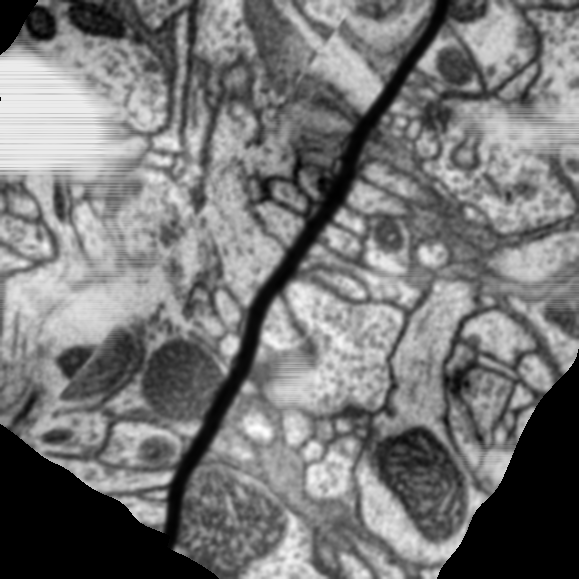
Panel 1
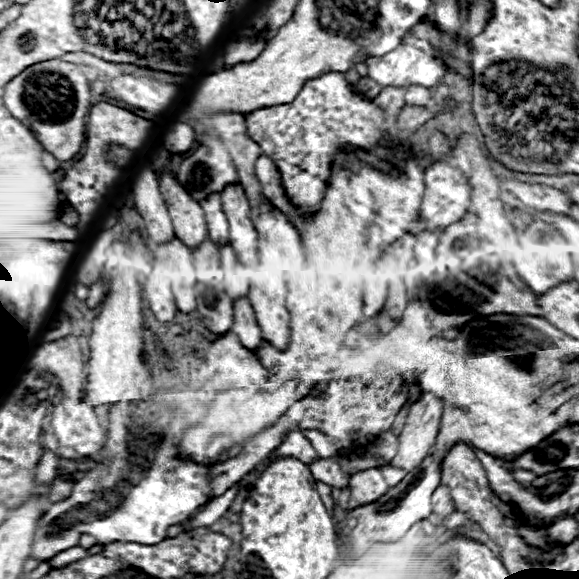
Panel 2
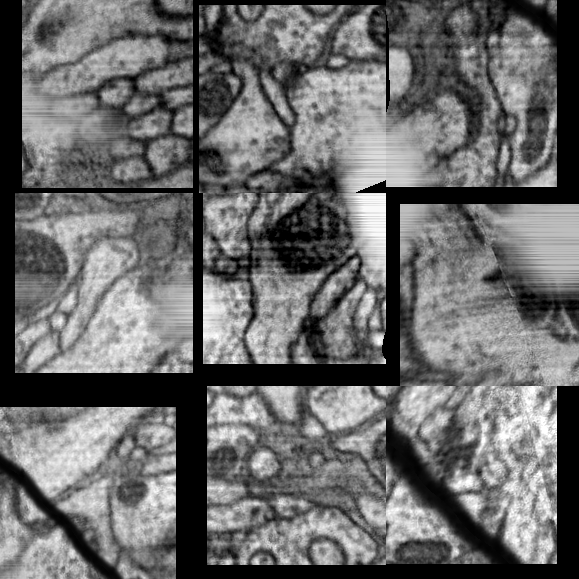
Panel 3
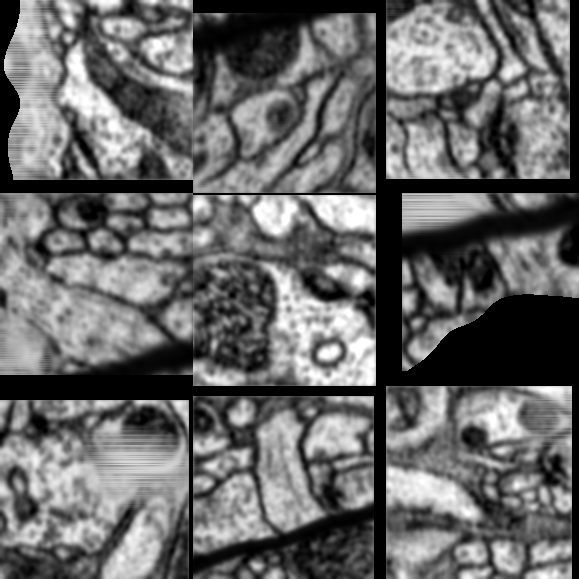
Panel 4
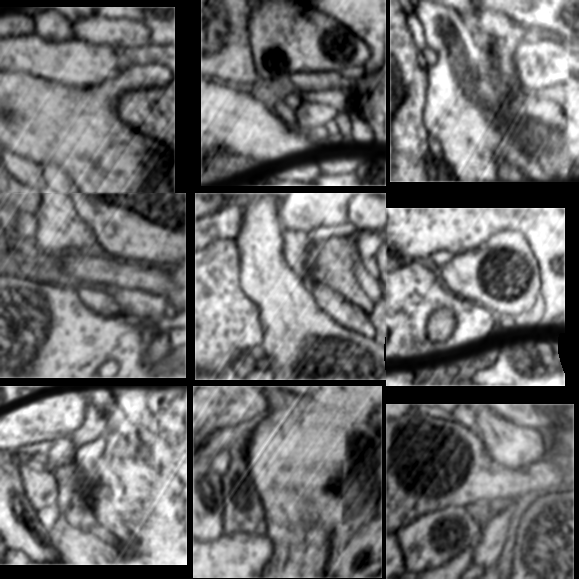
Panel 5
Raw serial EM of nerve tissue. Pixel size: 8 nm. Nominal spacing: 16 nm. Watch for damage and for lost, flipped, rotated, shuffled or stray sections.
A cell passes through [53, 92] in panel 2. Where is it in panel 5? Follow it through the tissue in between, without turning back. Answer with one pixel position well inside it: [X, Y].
[503, 276]

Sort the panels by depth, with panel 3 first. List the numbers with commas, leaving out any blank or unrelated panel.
3, 5, 2, 1, 4

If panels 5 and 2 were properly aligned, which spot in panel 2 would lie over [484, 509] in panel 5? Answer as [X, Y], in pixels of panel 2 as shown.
[517, 214]

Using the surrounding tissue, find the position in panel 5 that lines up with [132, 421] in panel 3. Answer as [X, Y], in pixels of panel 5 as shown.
[298, 135]

